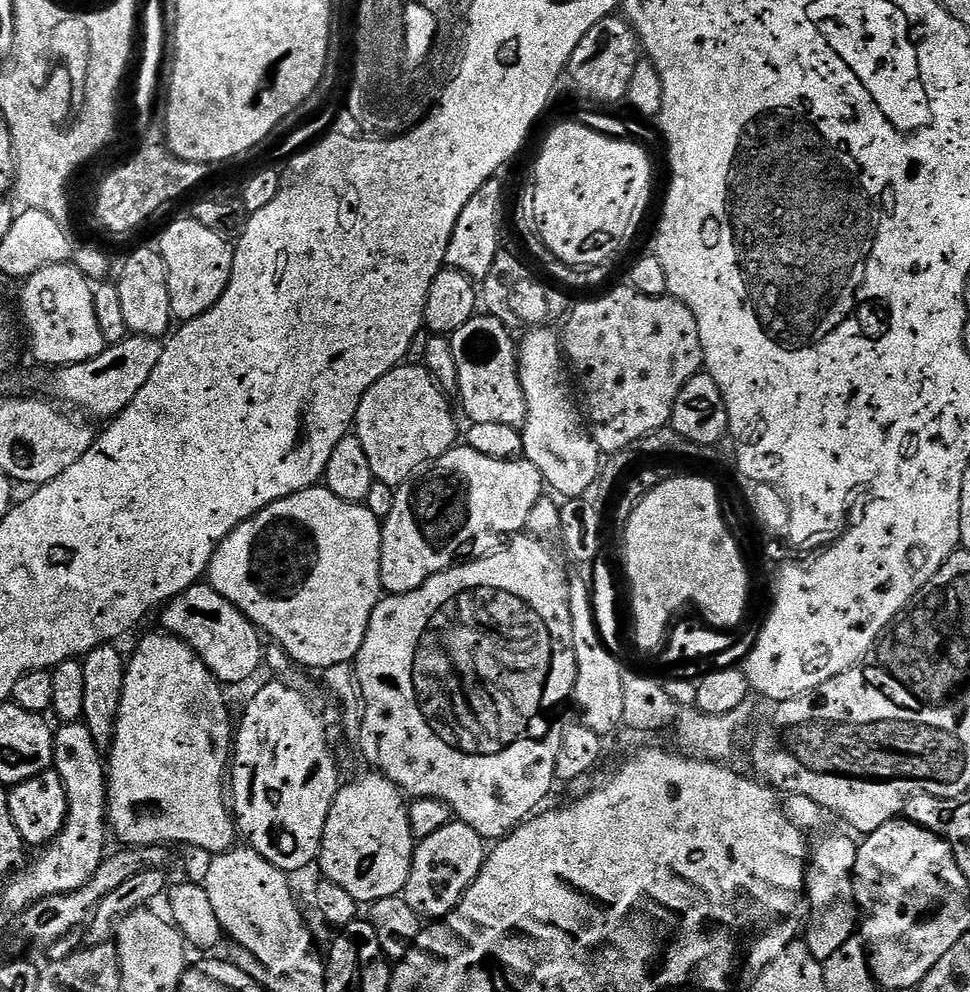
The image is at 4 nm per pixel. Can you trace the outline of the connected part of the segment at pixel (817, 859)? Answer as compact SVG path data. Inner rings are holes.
M832 832L829 836L822 837L817 844L813 843L804 874L806 908L810 913L806 920L806 943L810 954L814 954L814 958L822 962L837 953L858 932L858 909L852 885L858 844L855 839L851 840L851 835L848 836L839 836Z

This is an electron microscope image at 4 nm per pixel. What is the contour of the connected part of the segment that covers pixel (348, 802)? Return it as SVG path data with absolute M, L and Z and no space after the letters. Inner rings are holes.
M368 770L365 776L343 785L336 793L326 818L326 830L320 843L318 868L321 868L323 879L332 880L342 886L351 898L361 905L371 906L375 900L399 896L404 891L410 876L412 856L415 854L416 841L410 830L408 804L405 793L394 782L390 782L381 772Z

